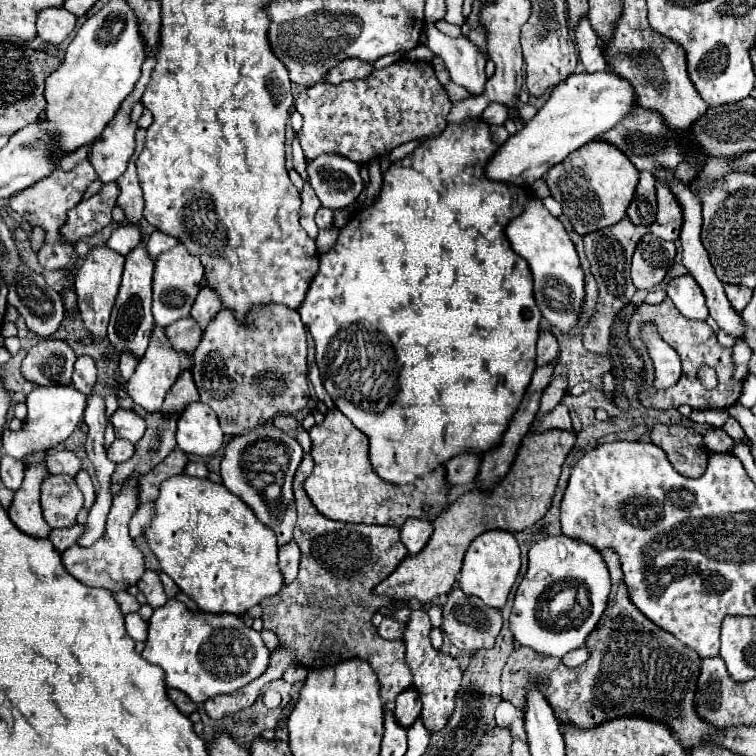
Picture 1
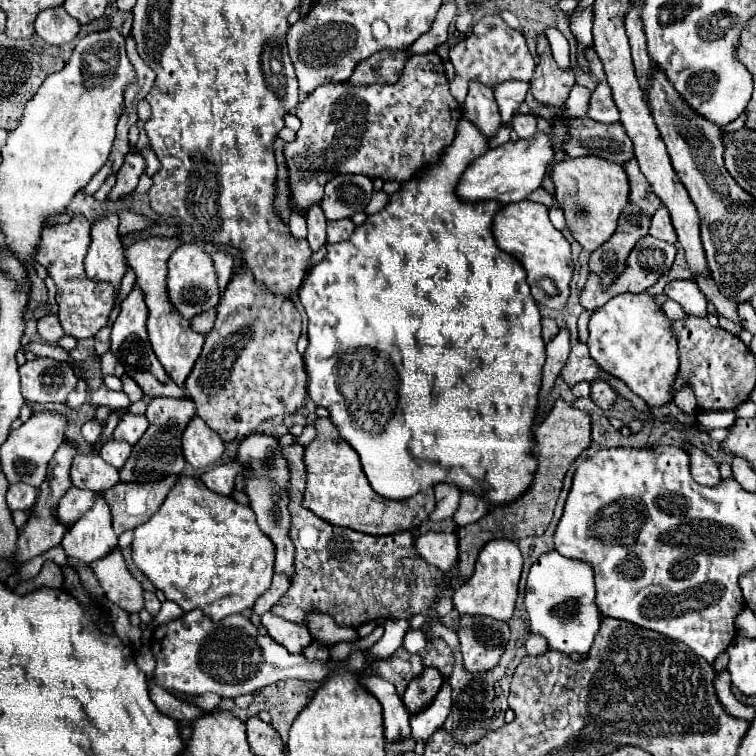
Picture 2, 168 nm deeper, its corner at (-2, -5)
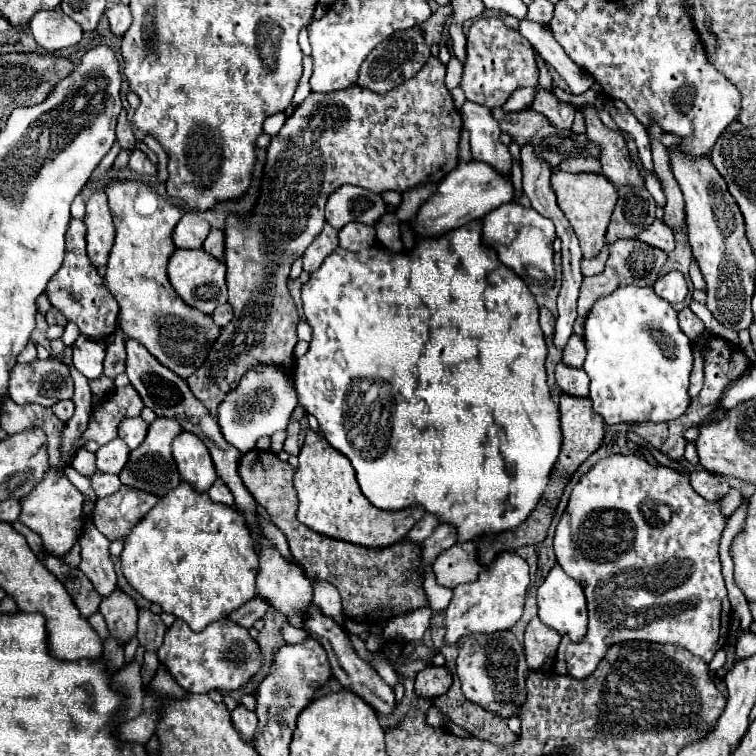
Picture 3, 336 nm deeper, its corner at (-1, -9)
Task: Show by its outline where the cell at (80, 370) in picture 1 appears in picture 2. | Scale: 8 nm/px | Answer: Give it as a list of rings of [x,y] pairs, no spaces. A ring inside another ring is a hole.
[[[79,381],[77,387],[69,393],[65,405],[67,405],[69,409],[77,409],[77,407],[81,407],[81,405],[87,401],[87,397],[89,397],[89,385],[87,385],[85,381]]]

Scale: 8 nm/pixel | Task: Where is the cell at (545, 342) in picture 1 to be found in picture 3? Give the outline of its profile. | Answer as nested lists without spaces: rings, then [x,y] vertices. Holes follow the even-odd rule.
[[[540,309],[540,327],[544,331],[544,337],[550,339],[554,333],[554,317],[548,309]]]

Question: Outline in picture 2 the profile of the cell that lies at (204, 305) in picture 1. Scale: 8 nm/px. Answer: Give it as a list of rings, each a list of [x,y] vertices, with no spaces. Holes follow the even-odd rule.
[[[215,251],[211,255],[213,259],[213,265],[215,265],[215,271],[217,271],[217,277],[219,277],[219,289],[223,291],[233,275],[233,257],[227,255],[225,251]]]

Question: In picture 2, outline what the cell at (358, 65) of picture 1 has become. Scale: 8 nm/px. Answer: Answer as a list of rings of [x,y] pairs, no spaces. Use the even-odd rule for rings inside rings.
[[[409,49],[405,51],[377,51],[371,59],[365,59],[355,67],[351,85],[373,85],[373,83],[397,83],[405,63],[411,59]]]

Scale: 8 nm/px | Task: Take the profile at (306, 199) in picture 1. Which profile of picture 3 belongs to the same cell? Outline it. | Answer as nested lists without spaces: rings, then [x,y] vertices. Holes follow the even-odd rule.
[[[330,223],[324,225],[322,233],[310,243],[310,247],[306,249],[306,253],[302,255],[304,261],[304,271],[314,273],[322,261],[338,247],[338,231],[334,227],[330,227]]]

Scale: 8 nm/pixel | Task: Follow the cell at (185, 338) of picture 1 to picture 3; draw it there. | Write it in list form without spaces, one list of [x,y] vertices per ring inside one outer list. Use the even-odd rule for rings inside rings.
[[[218,305],[216,307],[216,311],[212,313],[212,319],[214,319],[214,323],[218,325],[218,327],[224,327],[230,319],[232,319],[232,309],[230,309],[230,305]]]

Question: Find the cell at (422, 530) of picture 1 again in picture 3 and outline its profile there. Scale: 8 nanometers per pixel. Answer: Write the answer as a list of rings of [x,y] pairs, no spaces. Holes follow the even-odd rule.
[[[474,541],[456,543],[434,559],[434,575],[442,587],[454,589],[460,583],[470,583],[478,577],[482,567],[474,559]]]

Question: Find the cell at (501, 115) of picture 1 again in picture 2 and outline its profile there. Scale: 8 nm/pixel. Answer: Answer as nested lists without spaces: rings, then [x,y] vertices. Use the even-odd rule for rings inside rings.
[[[505,81],[495,87],[495,99],[501,111],[503,123],[511,123],[513,113],[525,101],[527,91],[529,91],[529,83],[523,83],[523,81]]]

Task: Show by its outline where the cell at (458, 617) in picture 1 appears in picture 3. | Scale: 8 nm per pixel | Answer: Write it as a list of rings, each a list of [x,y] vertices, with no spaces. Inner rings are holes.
[[[496,631],[492,635],[476,633],[466,635],[458,641],[458,659],[456,673],[462,683],[462,693],[466,699],[494,711],[502,717],[518,715],[518,705],[524,699],[524,677],[528,671],[524,659],[524,647],[518,643],[512,631]]]

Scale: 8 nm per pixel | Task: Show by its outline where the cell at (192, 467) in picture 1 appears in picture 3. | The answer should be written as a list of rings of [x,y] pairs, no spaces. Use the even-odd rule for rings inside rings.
[[[216,479],[212,483],[212,487],[208,489],[208,495],[212,501],[218,501],[218,503],[224,503],[224,505],[234,505],[234,497],[230,493],[230,489],[226,487],[226,483],[222,479]]]

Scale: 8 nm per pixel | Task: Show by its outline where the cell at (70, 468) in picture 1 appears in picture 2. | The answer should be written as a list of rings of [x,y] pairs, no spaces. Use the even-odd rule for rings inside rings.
[[[77,453],[71,465],[71,481],[75,487],[99,493],[119,483],[119,471],[105,463],[99,453]]]

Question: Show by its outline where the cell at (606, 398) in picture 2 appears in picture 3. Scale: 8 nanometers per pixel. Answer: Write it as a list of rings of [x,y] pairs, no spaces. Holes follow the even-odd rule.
[[[622,285],[612,295],[598,299],[584,323],[584,343],[588,351],[584,371],[590,377],[592,409],[606,423],[670,421],[680,417],[690,405],[688,377],[692,371],[692,341],[678,327],[672,305],[658,297],[652,287]]]

